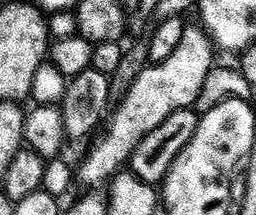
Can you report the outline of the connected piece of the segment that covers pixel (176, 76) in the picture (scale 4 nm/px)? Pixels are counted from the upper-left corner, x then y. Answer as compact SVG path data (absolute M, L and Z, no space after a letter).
M188 24L181 35L181 43L177 43L177 51L173 51L165 63L144 68L135 80L135 88L122 100L124 102L115 117L115 125L106 126L107 138L100 145L93 146L91 154L84 159L83 170L77 173L78 180L80 177L91 184L88 186L101 187L99 185L106 180L107 183L124 166L125 158L130 159L151 132L161 127L175 112L191 109L201 95L201 87L205 87L205 79L209 79L212 69L216 68L215 53L217 46L210 33L198 24Z

